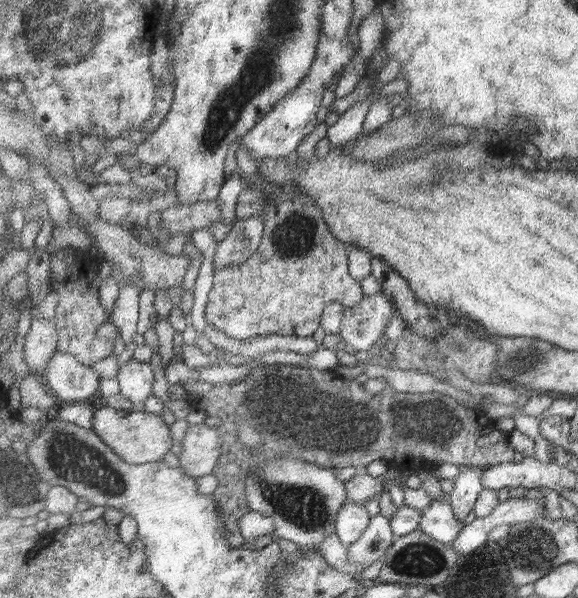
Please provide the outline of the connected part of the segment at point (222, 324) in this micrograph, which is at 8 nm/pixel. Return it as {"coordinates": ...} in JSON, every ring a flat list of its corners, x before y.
{"coordinates":[[259,185,253,189,265,200,260,216,265,220,265,232,259,251,239,266,214,266,213,285,206,302,206,320,217,331,238,343,269,334,313,336,317,328,322,327,322,316,328,305,341,303,354,307,366,297,361,281,351,276,348,244,332,234,316,202,301,190,279,188,271,194,263,194]]}

